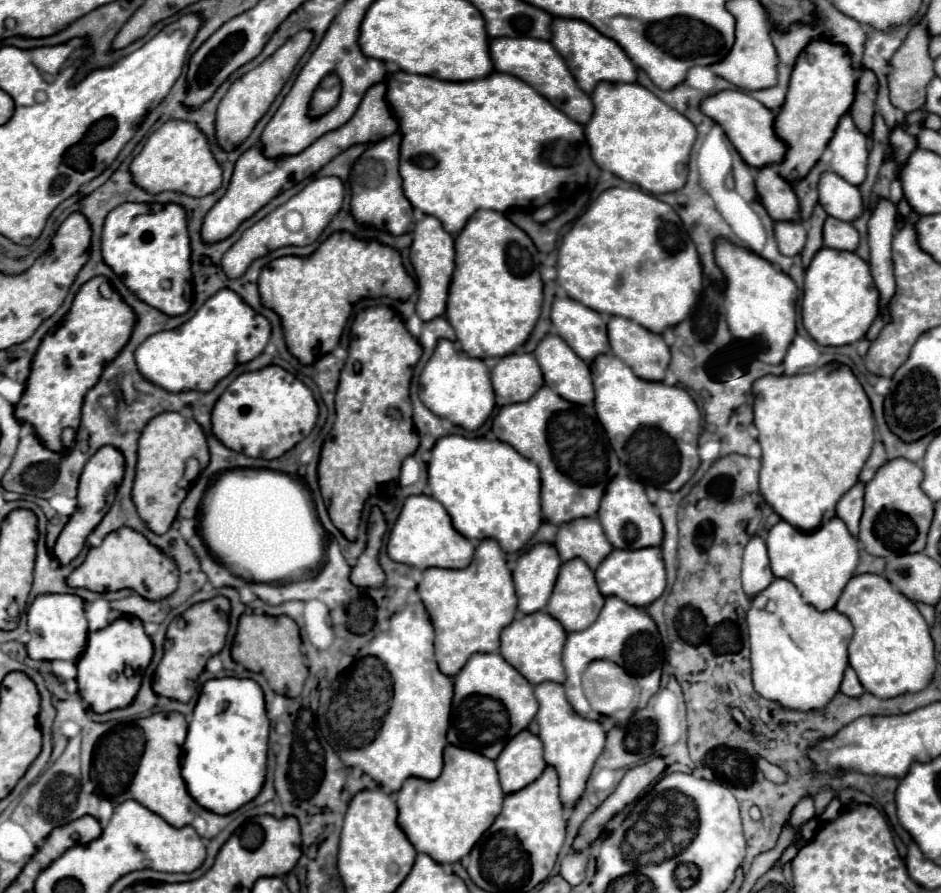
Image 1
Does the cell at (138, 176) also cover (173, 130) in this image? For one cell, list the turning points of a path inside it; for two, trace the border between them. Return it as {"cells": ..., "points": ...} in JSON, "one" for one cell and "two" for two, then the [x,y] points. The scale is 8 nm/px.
{"cells":"one","points":[[142,166]]}

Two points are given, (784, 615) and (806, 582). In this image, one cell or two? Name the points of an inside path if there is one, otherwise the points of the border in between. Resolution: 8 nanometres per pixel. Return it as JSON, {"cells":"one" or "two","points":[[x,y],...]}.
{"cells":"two","points":[[775,578],[788,579],[788,581],[794,583],[802,594],[804,601],[814,605],[816,609],[827,611],[828,609],[835,608]]}

